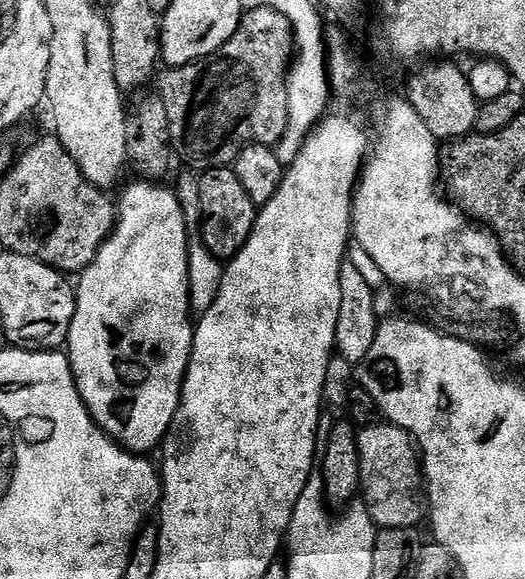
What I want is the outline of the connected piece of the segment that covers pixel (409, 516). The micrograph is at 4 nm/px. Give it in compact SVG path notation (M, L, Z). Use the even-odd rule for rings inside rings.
M372 422L358 429L361 502L373 518L376 529L409 528L425 520L425 473L419 449L403 428L386 422Z

